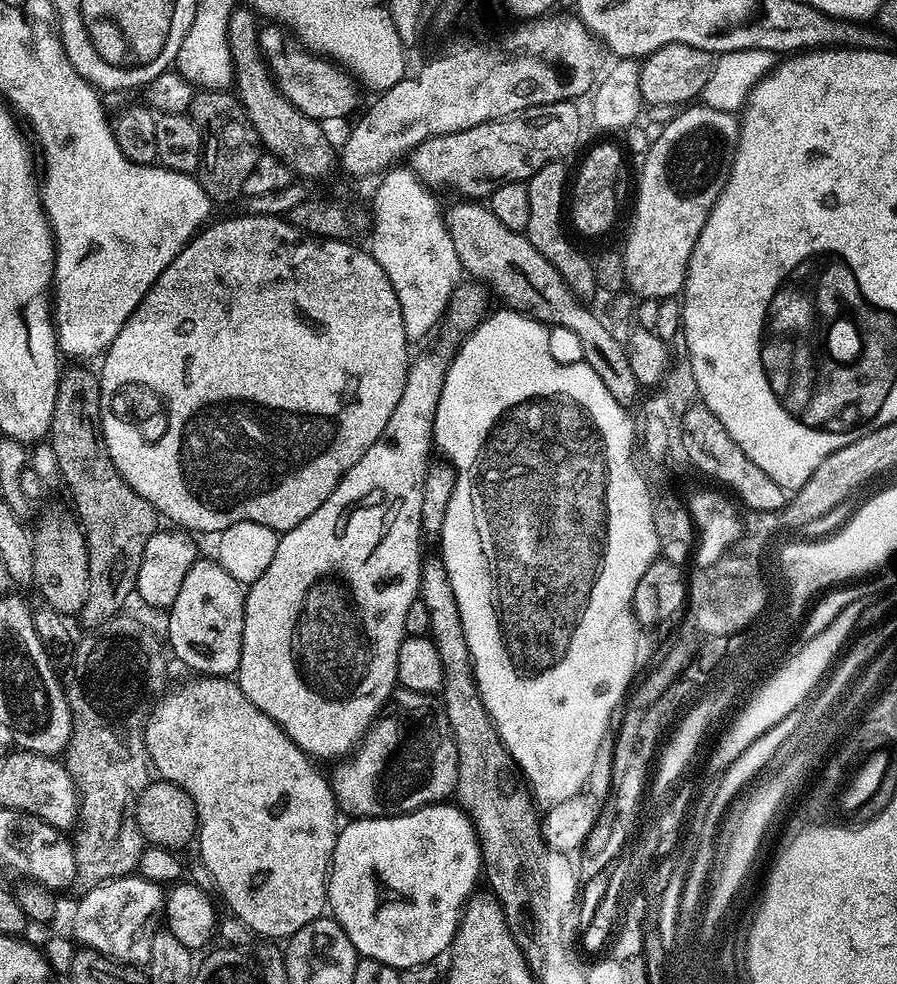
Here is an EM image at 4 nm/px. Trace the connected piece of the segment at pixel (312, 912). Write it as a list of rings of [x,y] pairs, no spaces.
[[[200,676],[192,679],[196,680],[182,685],[177,692],[169,691],[161,696],[156,703],[156,708],[148,716],[144,741],[151,767],[155,771],[157,768],[161,772],[159,775],[165,781],[176,784],[192,799],[196,811],[198,840],[200,838],[198,858],[205,864],[205,868],[211,876],[211,883],[214,888],[220,891],[220,896],[228,903],[229,910],[250,931],[257,932],[258,935],[262,936],[260,938],[267,938],[272,942],[283,941],[285,938],[293,936],[298,930],[302,930],[302,926],[319,920],[325,915],[328,902],[328,870],[332,866],[332,855],[338,835],[336,795],[332,792],[329,777],[323,776],[315,768],[317,765],[309,756],[269,716],[262,714],[262,710],[258,710],[258,706],[254,706],[254,702],[250,702],[250,698],[246,698],[246,694],[235,679],[222,676]]]

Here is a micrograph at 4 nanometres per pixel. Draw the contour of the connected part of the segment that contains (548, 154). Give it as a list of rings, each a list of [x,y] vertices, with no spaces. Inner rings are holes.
[[[570,100],[543,104],[504,116],[500,120],[487,120],[470,130],[458,130],[441,136],[431,136],[410,154],[410,167],[419,180],[429,186],[446,184],[466,198],[487,198],[499,184],[527,182],[542,166],[552,160],[564,160],[580,140],[580,112]]]

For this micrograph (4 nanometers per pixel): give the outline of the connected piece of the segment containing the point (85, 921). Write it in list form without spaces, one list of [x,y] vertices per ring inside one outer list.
[[[133,874],[119,876],[116,880],[103,880],[100,884],[91,885],[85,892],[88,893],[77,902],[76,913],[72,916],[71,935],[83,947],[101,952],[117,964],[147,965],[152,941],[148,923],[155,916],[157,919],[158,913],[163,909],[165,889],[144,876]]]

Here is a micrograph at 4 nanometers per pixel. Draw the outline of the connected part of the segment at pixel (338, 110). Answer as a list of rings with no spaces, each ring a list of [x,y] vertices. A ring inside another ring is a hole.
[[[268,22],[260,29],[260,49],[272,70],[277,86],[287,100],[311,120],[340,120],[360,104],[361,85],[351,71],[306,46],[296,34],[287,36],[285,25]]]

